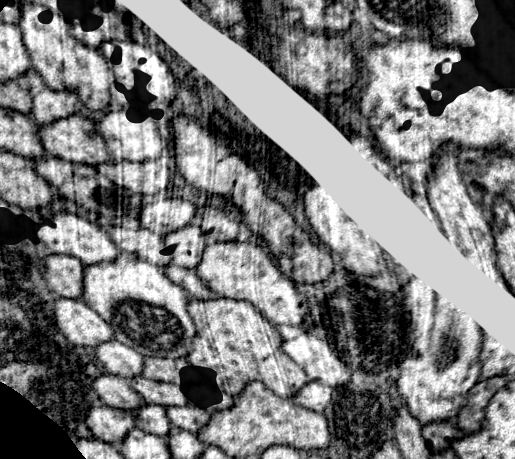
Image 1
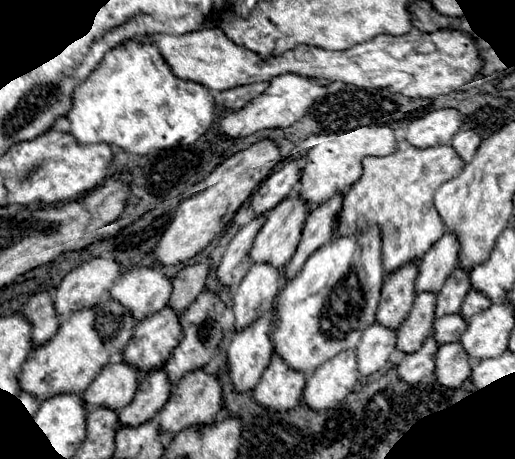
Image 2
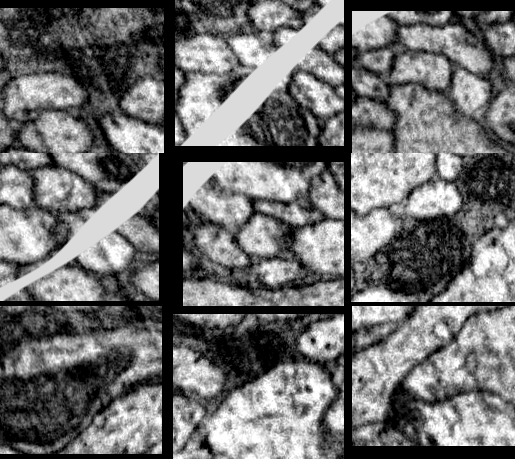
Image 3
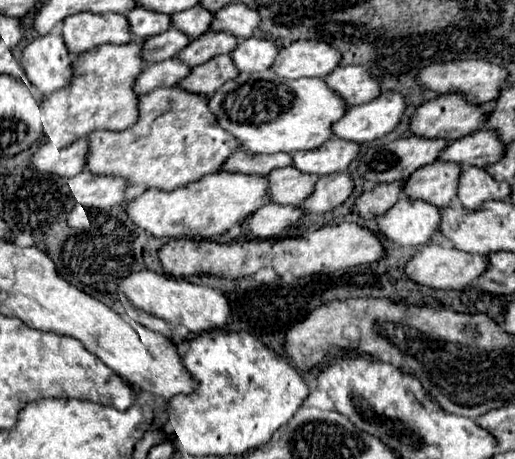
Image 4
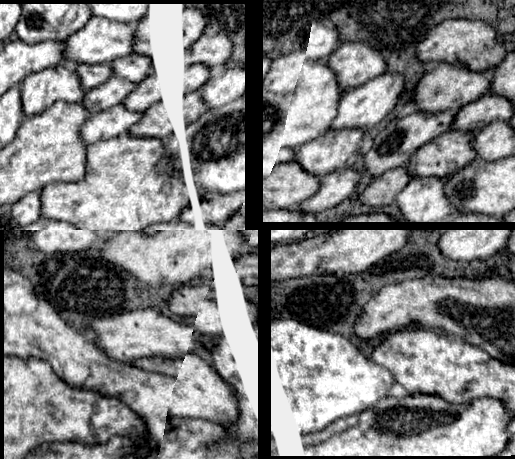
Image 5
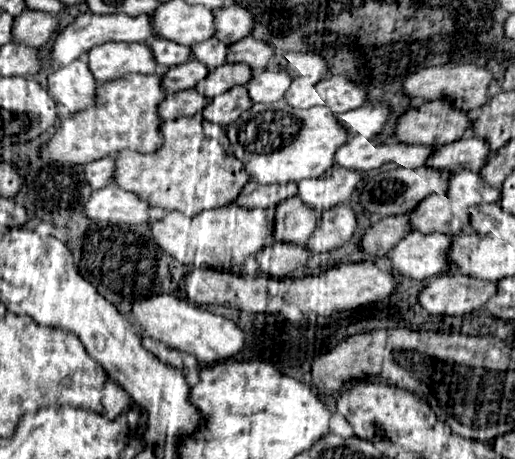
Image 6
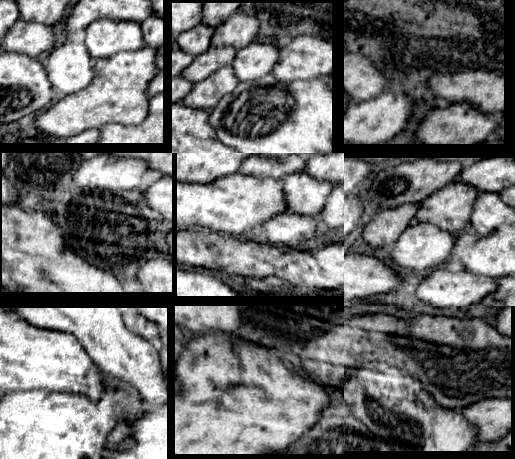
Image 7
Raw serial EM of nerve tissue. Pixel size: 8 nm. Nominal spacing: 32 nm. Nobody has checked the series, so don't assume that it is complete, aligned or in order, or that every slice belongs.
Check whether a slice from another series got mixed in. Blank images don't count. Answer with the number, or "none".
none

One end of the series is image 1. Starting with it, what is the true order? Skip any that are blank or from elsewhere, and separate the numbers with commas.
1, 7, 4, 6, 3, 5, 2

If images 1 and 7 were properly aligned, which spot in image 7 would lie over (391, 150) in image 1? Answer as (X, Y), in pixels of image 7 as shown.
(206, 343)

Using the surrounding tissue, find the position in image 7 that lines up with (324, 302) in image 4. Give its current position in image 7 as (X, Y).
(341, 320)

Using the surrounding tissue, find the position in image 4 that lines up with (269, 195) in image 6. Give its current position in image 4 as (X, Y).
(255, 163)

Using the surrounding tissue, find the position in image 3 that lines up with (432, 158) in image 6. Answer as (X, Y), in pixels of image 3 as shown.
(41, 154)

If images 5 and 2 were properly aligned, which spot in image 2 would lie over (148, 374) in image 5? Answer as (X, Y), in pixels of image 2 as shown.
(255, 80)

